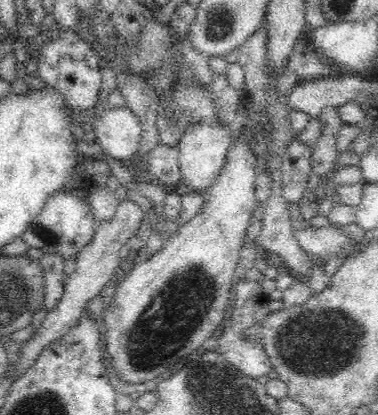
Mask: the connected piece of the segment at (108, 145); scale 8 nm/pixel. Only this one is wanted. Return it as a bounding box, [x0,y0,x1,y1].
[94,105,142,159]

